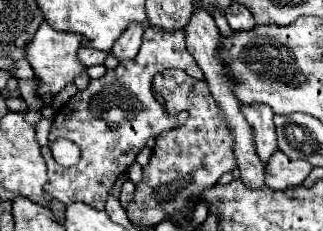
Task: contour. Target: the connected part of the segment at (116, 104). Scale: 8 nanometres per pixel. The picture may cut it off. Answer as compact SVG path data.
M146 27L142 47L134 59L120 63L116 69L106 71L100 79L90 79L84 91L78 91L54 117L50 129L50 141L58 137L66 137L74 141L82 149L80 163L64 169L52 159L48 147L42 147L42 157L48 167L48 183L44 191L64 205L82 201L98 211L104 209L108 193L116 183L118 175L135 161L138 151L146 145L150 137L158 137L160 133L174 129L174 125L182 125L188 113L180 113L176 117L166 115L164 105L160 105L152 95L152 77L158 71L168 67L182 67L182 71L190 71L194 79L204 79L202 69L194 63L194 57L188 53L184 43L184 31L158 31L156 27Z

